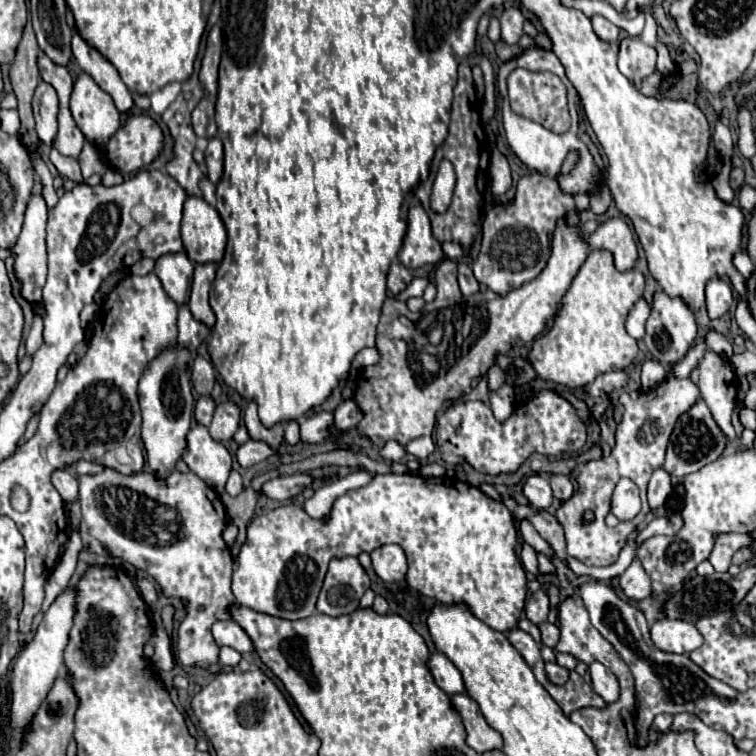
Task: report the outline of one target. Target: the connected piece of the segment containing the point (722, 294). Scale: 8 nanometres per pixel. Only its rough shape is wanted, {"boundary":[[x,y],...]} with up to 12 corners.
{"boundary":[[719,276],[705,288],[709,318],[727,314],[733,304],[731,284]]}

